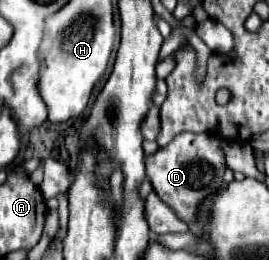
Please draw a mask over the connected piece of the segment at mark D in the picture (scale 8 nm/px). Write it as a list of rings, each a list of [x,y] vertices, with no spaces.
[[[181,132],[167,146],[159,148],[153,156],[147,156],[145,166],[147,166],[147,176],[153,182],[153,190],[185,222],[193,220],[199,202],[207,194],[213,194],[217,190],[225,188],[225,182],[223,182],[223,172],[225,172],[223,150],[209,134]]]

